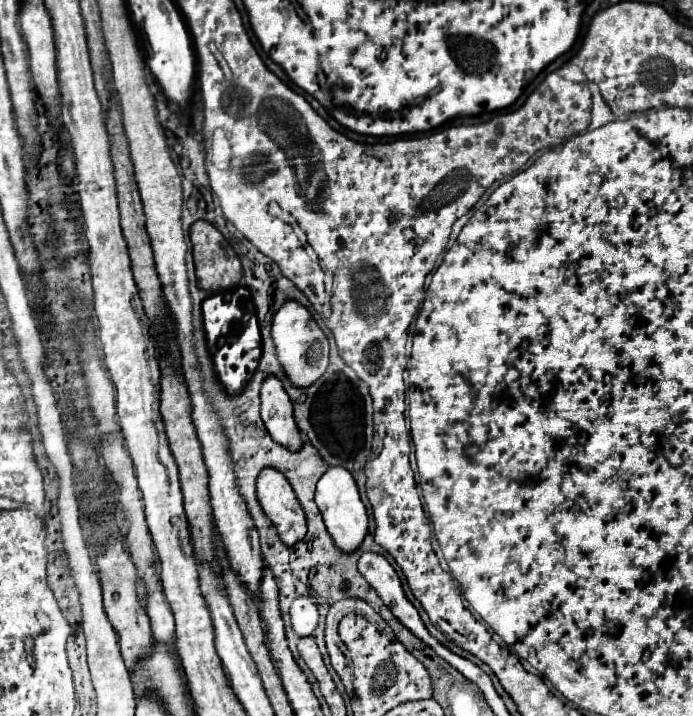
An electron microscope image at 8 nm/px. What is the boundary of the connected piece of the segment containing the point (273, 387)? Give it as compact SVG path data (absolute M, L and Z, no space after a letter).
M267 375L261 385L261 419L269 435L289 447L291 451L301 449L301 433L293 421L293 403L283 389L283 383L277 375Z

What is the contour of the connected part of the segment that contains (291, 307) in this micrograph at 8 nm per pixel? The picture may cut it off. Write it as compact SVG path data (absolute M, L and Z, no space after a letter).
M285 301L279 311L273 317L273 327L271 327L273 343L277 347L277 357L279 363L283 365L287 377L293 381L297 387L309 387L315 383L327 369L329 363L329 341L323 329L317 325L317 321L311 317L307 307L303 307L299 301Z

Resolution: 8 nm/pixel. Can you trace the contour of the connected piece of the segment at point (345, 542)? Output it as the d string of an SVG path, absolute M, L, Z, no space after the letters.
M329 467L317 483L315 503L323 515L325 527L331 533L335 545L341 551L357 549L361 545L363 537L367 535L367 511L365 511L365 505L359 497L357 483L355 483L353 475L345 467Z

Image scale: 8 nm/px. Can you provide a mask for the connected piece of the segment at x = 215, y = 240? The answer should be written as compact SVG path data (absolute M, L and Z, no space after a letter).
M195 221L191 225L191 243L197 285L201 289L215 293L231 289L241 281L243 269L237 253L209 221Z

